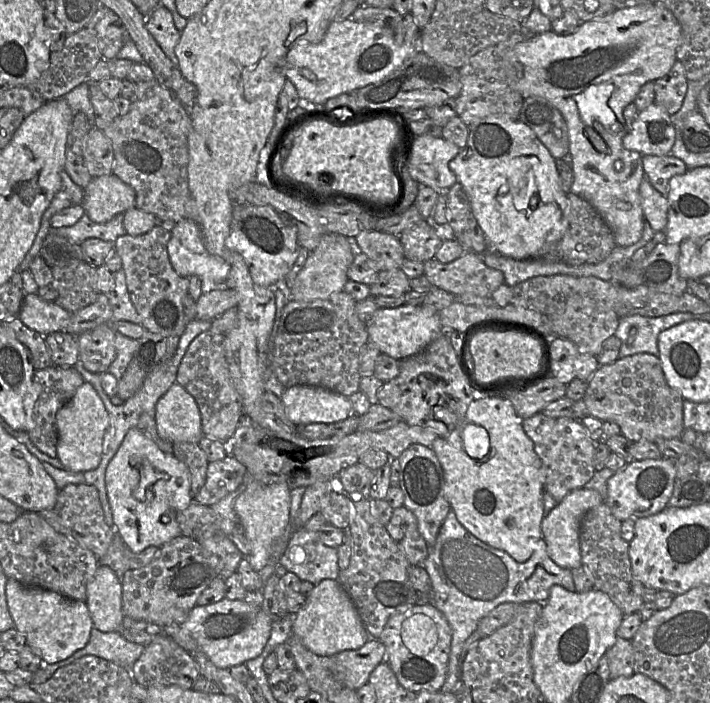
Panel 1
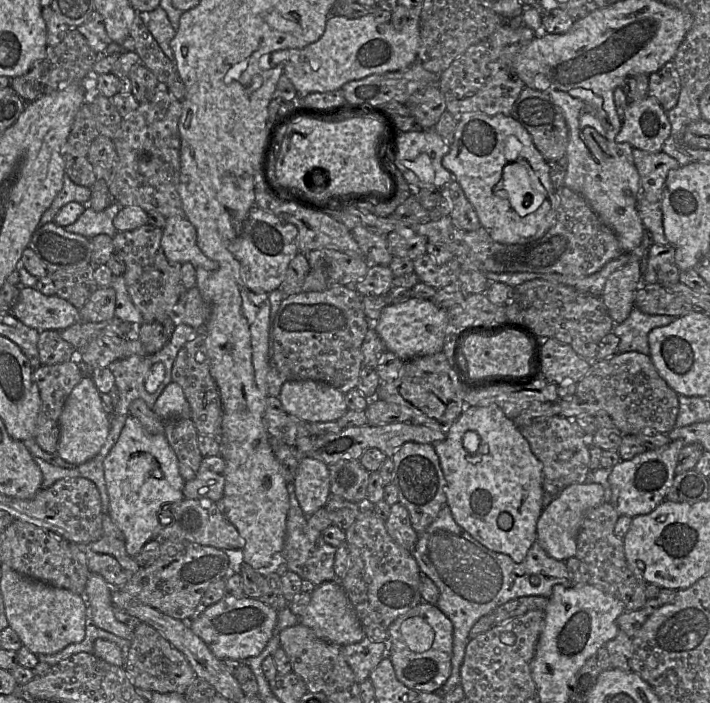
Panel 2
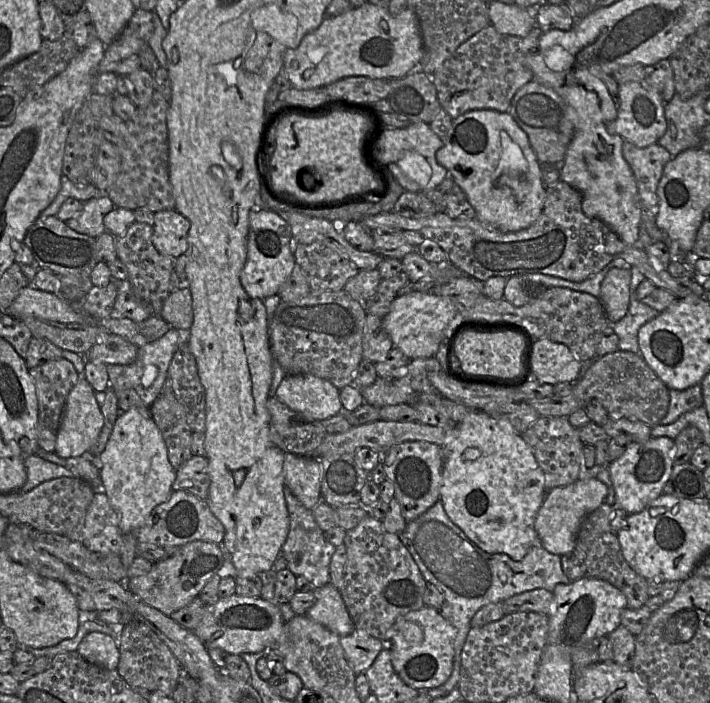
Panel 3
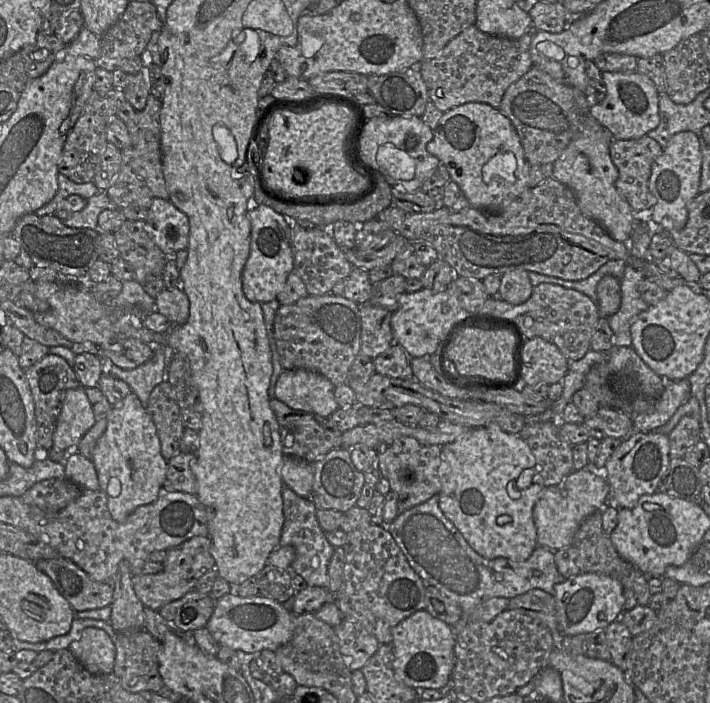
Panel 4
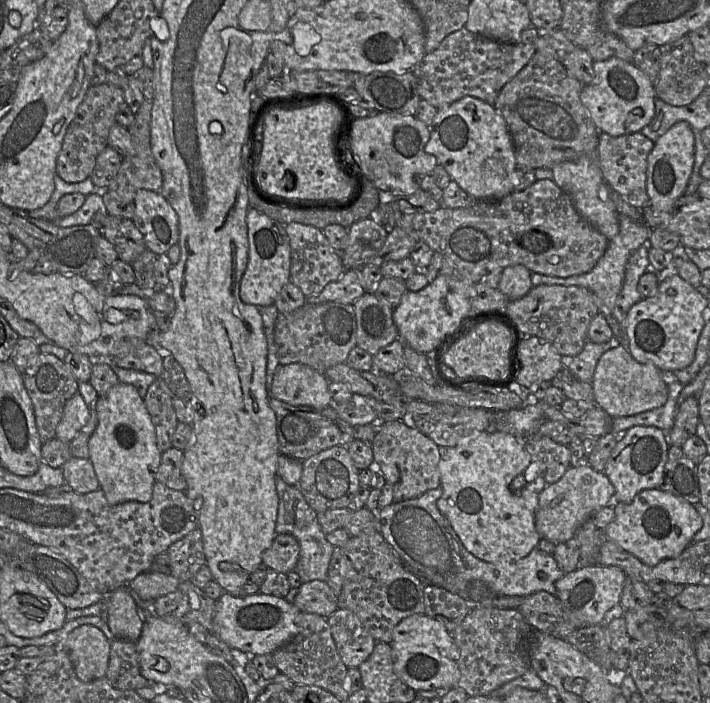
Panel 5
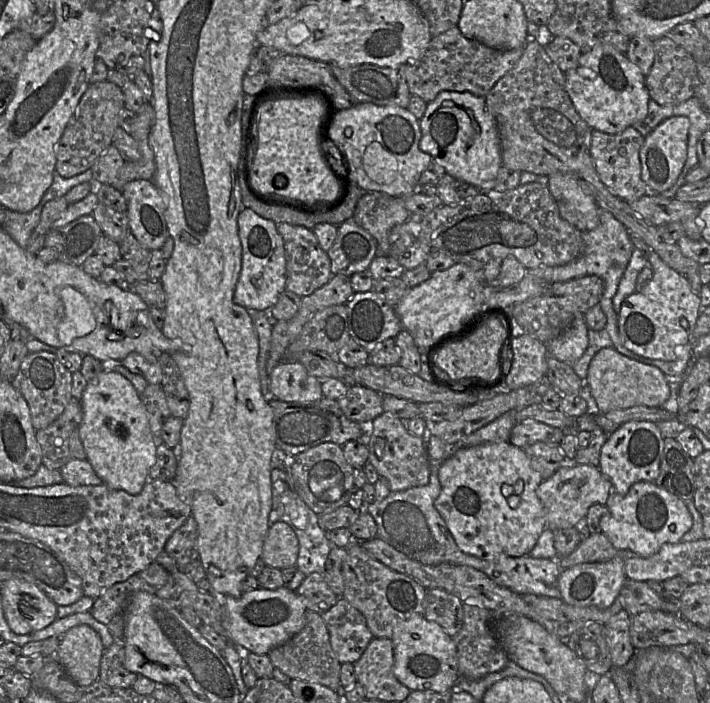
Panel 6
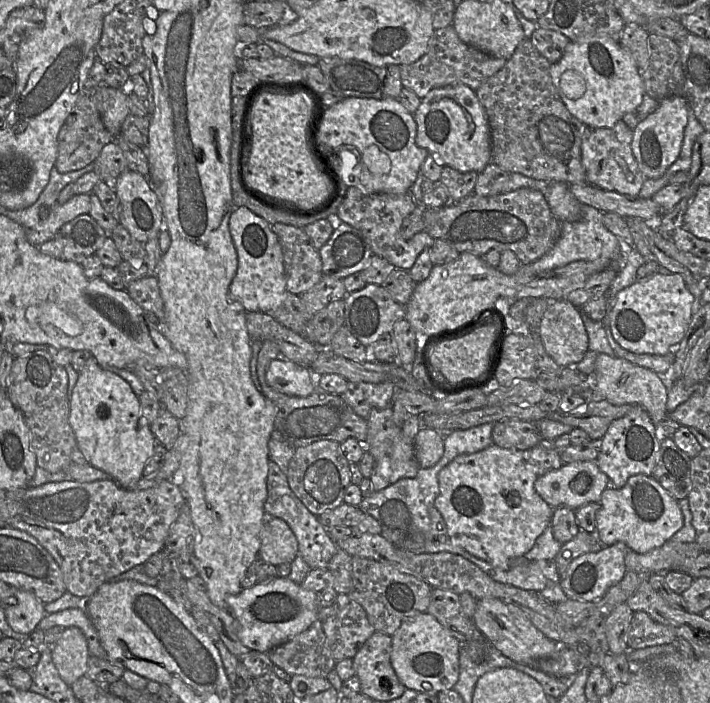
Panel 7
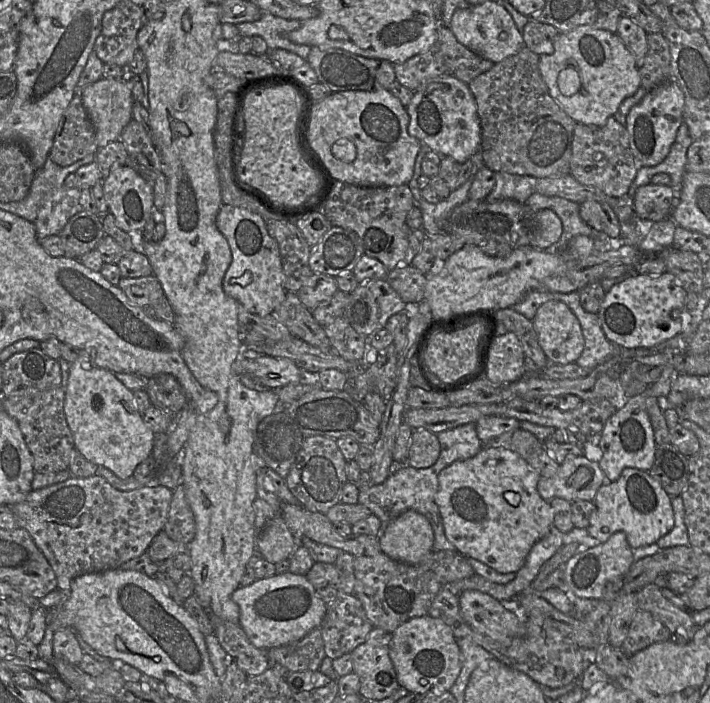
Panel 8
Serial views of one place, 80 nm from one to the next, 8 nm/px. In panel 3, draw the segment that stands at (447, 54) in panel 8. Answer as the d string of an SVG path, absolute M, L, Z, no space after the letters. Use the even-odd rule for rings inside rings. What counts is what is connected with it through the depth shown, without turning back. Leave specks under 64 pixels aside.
M489 25L462 43L430 76L441 108L452 119L480 109L508 112L516 92L533 80L527 55L543 31L536 25L527 36L500 34Z

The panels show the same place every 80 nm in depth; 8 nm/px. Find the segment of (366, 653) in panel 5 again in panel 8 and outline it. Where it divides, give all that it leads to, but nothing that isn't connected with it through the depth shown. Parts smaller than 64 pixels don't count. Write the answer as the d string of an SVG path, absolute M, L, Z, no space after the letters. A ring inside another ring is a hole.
M339 592L336 599L327 604L319 627L326 656L336 659L364 643L374 626L356 596Z

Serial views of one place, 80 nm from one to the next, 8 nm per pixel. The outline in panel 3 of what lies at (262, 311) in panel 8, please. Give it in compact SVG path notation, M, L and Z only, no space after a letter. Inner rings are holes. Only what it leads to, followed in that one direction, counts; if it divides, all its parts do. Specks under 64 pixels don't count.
M262 205L250 211L247 259L241 271L241 284L249 296L264 300L279 293L296 263L294 247L291 226L277 212Z

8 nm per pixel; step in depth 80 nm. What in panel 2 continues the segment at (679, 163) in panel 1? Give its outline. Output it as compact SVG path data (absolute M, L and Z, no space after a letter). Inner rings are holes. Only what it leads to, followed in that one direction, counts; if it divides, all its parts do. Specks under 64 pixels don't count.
M633 148L632 154L644 197L649 202L661 203L667 175L680 166L678 161L663 151L651 153Z

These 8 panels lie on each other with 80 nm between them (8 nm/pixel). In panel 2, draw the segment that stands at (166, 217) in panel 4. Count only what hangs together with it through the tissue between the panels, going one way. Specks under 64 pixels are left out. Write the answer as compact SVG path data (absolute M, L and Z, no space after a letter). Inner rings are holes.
M185 217L166 218L162 229L161 246L168 261L180 264L191 263L195 268L202 267L207 271L216 271L218 262L206 257L197 244L194 226Z

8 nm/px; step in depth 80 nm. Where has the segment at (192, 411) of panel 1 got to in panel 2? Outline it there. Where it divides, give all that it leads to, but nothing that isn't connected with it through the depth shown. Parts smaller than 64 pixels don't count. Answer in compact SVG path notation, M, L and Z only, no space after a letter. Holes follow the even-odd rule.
M170 382L164 388L153 410L163 422L175 418L191 418L191 408L183 389L175 382Z

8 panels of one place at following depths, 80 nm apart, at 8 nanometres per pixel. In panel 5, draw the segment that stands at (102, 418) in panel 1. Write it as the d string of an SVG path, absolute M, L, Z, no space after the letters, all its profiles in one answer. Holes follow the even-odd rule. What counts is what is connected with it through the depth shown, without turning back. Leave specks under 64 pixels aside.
M77 392L65 404L63 416L56 429L56 437L70 443L90 419L90 409Z

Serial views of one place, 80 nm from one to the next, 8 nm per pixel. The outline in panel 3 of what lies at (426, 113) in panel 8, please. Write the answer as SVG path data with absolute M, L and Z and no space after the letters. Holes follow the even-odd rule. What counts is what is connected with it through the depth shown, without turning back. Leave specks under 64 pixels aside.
M472 110L453 119L449 133L443 139L443 146L435 157L464 192L480 222L502 232L516 232L531 226L541 215L546 186L541 178L540 162L526 133L508 112Z

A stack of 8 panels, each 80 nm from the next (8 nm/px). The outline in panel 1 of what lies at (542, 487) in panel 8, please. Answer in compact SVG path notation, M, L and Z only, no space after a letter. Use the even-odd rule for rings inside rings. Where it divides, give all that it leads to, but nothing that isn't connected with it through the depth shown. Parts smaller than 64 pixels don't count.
M582 487L569 492L543 518L541 524L542 538L546 543L548 555L558 566L570 570L582 566L579 541L580 524L589 510L603 502L602 496L596 490Z

